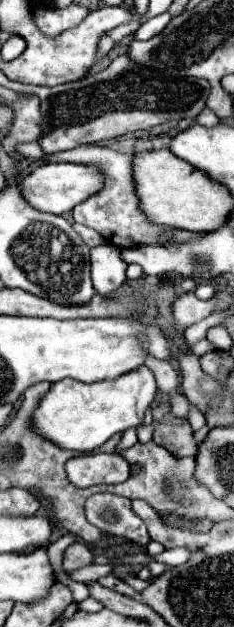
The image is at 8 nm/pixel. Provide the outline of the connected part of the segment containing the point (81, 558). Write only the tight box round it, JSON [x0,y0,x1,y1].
[63,542,93,572]

